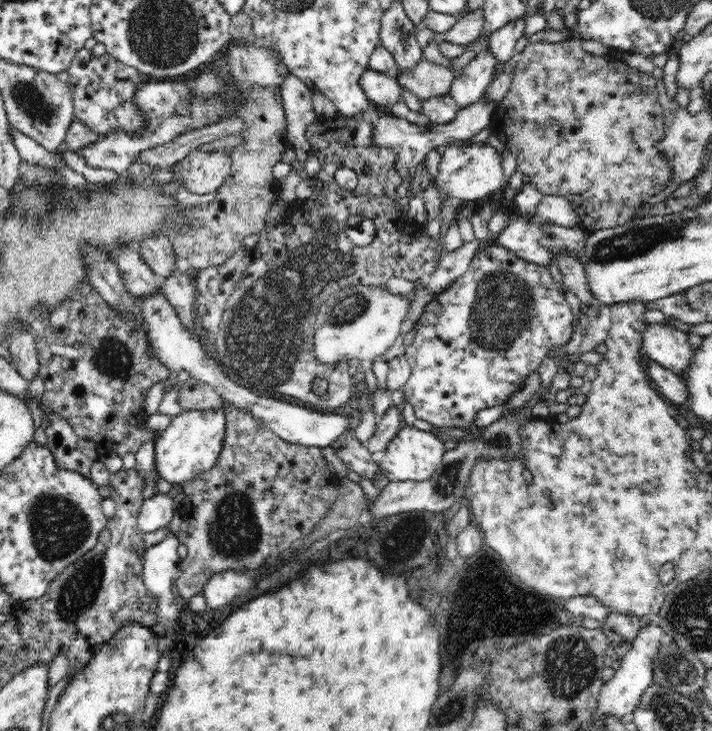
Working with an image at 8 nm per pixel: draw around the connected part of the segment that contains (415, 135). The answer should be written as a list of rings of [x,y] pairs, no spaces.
[[[485,91],[477,102],[474,102],[474,104],[466,108],[461,108],[450,122],[442,124],[412,124],[394,115],[382,116],[379,118],[377,125],[374,126],[375,128],[373,128],[374,145],[388,147],[396,151],[396,162],[394,166],[400,170],[402,182],[405,182],[406,179],[413,178],[415,166],[423,162],[426,154],[430,150],[436,150],[438,146],[448,147],[455,142],[466,141],[488,128],[490,118],[492,118],[492,115],[496,111],[497,103],[489,100]]]

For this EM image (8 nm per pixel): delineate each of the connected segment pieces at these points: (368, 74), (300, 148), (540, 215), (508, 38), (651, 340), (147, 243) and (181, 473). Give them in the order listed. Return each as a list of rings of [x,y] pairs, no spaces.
[[[368,70],[364,72],[360,83],[362,83],[364,93],[372,103],[394,106],[402,100],[400,83],[390,75]]]
[[[290,74],[282,82],[281,96],[287,141],[295,154],[295,162],[305,163],[310,150],[310,141],[306,132],[314,124],[314,120],[318,119],[312,101],[313,88]]]
[[[544,195],[536,208],[536,217],[542,221],[573,227],[580,224],[578,213],[572,203],[558,195]]]
[[[516,20],[516,22],[497,28],[489,34],[487,43],[483,46],[483,51],[487,50],[495,60],[490,83],[494,82],[500,74],[510,73],[508,61],[514,54],[516,41],[523,36],[524,27],[524,20]]]
[[[650,324],[643,339],[643,352],[648,361],[662,365],[682,378],[691,368],[695,356],[689,336],[672,326]]]
[[[166,235],[148,238],[137,247],[143,260],[163,281],[174,276],[178,270],[176,265],[178,256],[173,248],[174,245]]]
[[[223,410],[182,411],[172,417],[168,428],[159,432],[159,436],[153,441],[154,464],[159,478],[172,485],[182,485],[210,470],[216,464],[223,445],[226,432],[224,421]]]

